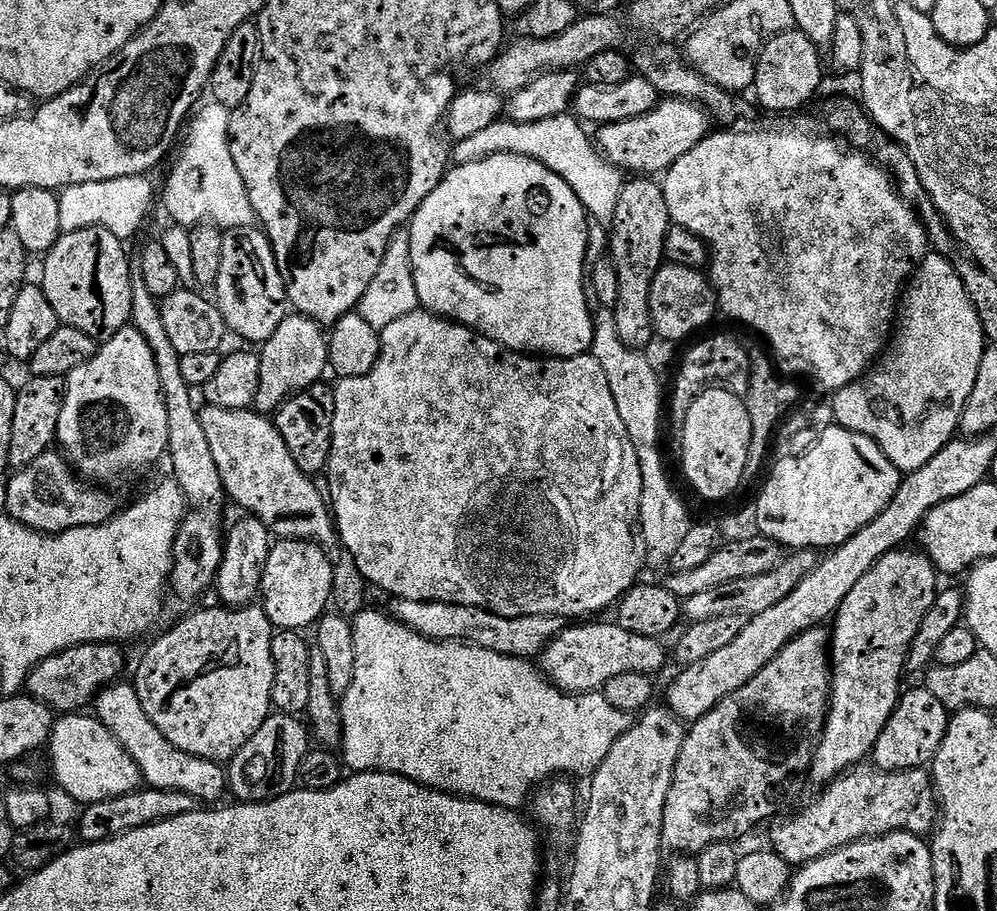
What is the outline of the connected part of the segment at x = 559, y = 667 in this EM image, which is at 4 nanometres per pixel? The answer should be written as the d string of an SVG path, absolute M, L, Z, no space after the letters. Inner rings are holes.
M576 622L573 626L565 627L548 643L548 647L542 653L542 671L557 688L569 694L581 692L595 692L603 689L604 684L610 678L616 678L618 674L641 672L643 676L652 676L664 668L664 648L659 639L654 636L643 636L626 630L620 624L588 624L592 622Z

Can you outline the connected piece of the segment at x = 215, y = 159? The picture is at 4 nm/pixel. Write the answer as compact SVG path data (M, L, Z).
M201 103L187 121L179 145L180 153L178 148L172 173L164 184L164 208L173 225L180 225L187 230L205 222L211 222L221 230L247 228L255 225L257 218L246 190L246 182L242 182L242 174L238 174L238 166L234 166L234 158L230 154L228 131L232 114L221 104L207 103Z

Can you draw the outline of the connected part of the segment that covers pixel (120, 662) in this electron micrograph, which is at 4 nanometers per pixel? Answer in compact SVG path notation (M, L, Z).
M83 644L62 650L46 658L32 671L28 679L27 691L43 704L48 705L56 714L72 714L83 704L91 705L96 697L110 684L121 679L120 671L124 668L124 656L120 653L121 645Z

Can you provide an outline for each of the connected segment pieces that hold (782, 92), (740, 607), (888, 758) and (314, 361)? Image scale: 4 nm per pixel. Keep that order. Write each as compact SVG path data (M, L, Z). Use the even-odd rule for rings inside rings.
M789 30L772 37L760 51L760 60L756 63L754 93L757 102L772 112L780 112L776 114L790 114L794 108L810 103L824 76L820 56L821 49L802 31Z
M796 550L785 555L779 564L775 564L770 570L757 576L738 578L732 582L722 582L720 586L710 586L710 590L702 590L702 594L694 594L687 597L682 604L682 612L691 623L697 624L702 620L714 620L732 616L744 616L751 618L770 610L786 598L802 582L810 571L808 564L809 553L804 550Z
M926 686L901 693L896 708L873 745L871 757L875 767L888 771L908 771L931 763L948 732L949 709Z
M290 314L274 330L269 340L265 340L260 353L260 385L254 405L255 411L261 414L272 414L280 405L298 392L303 392L312 384L321 383L320 376L329 367L328 340L322 333L321 325L308 319L307 316Z

